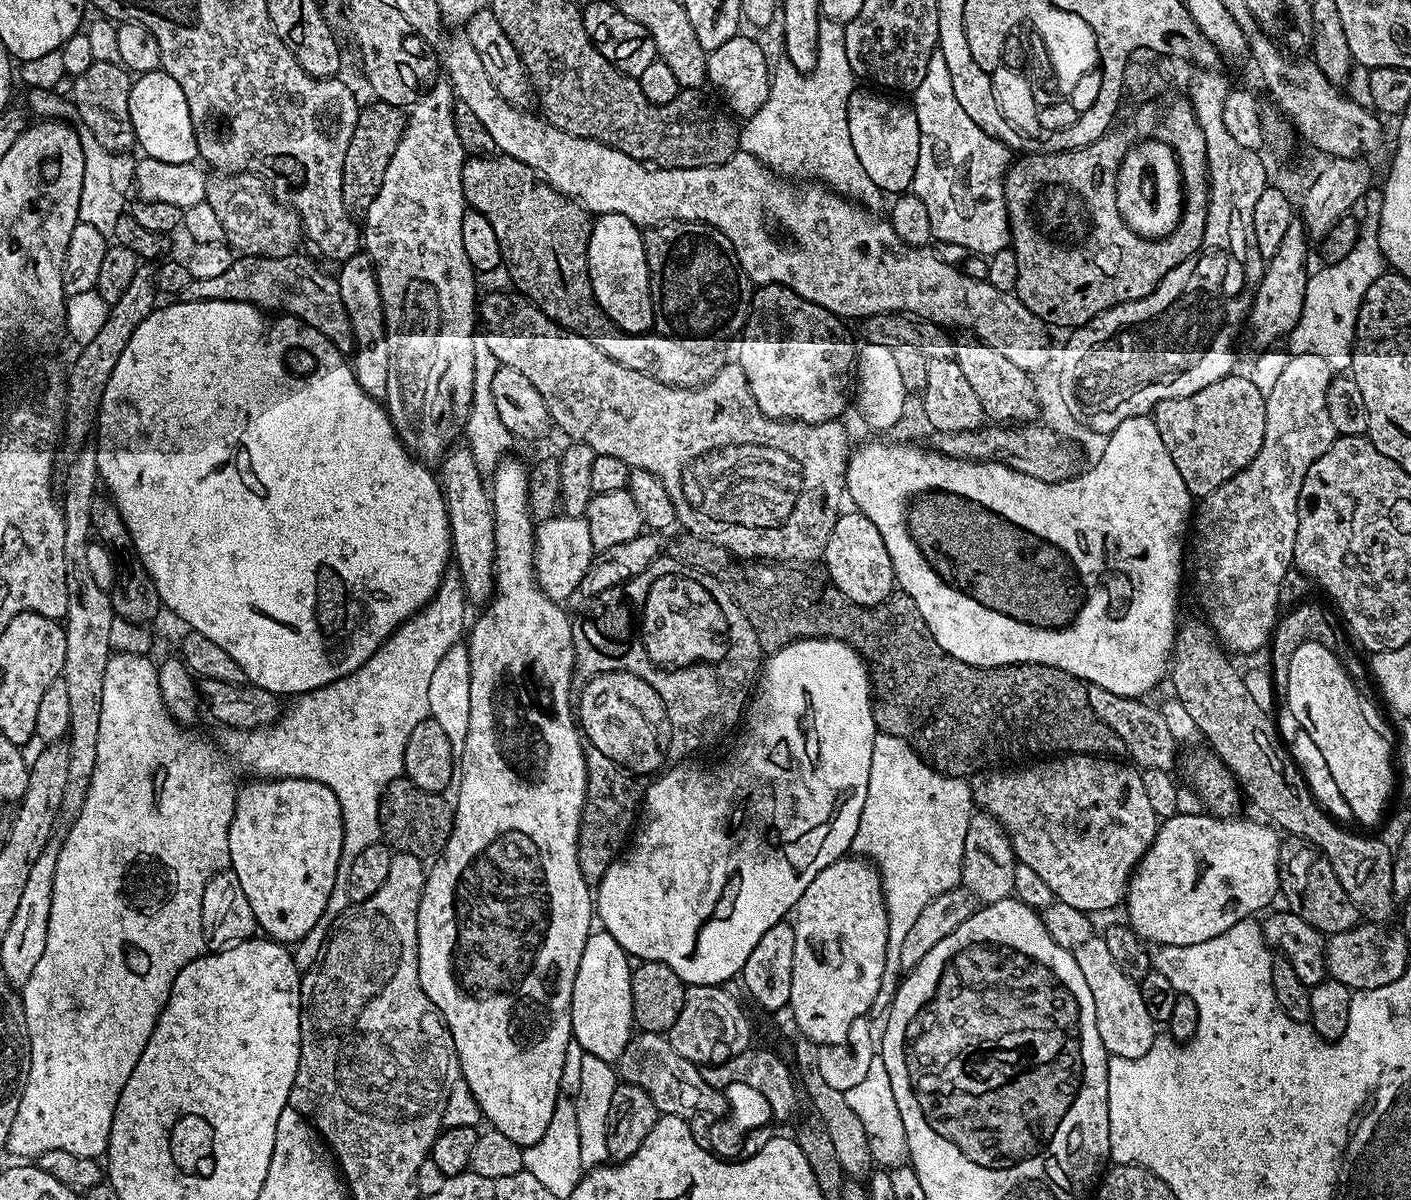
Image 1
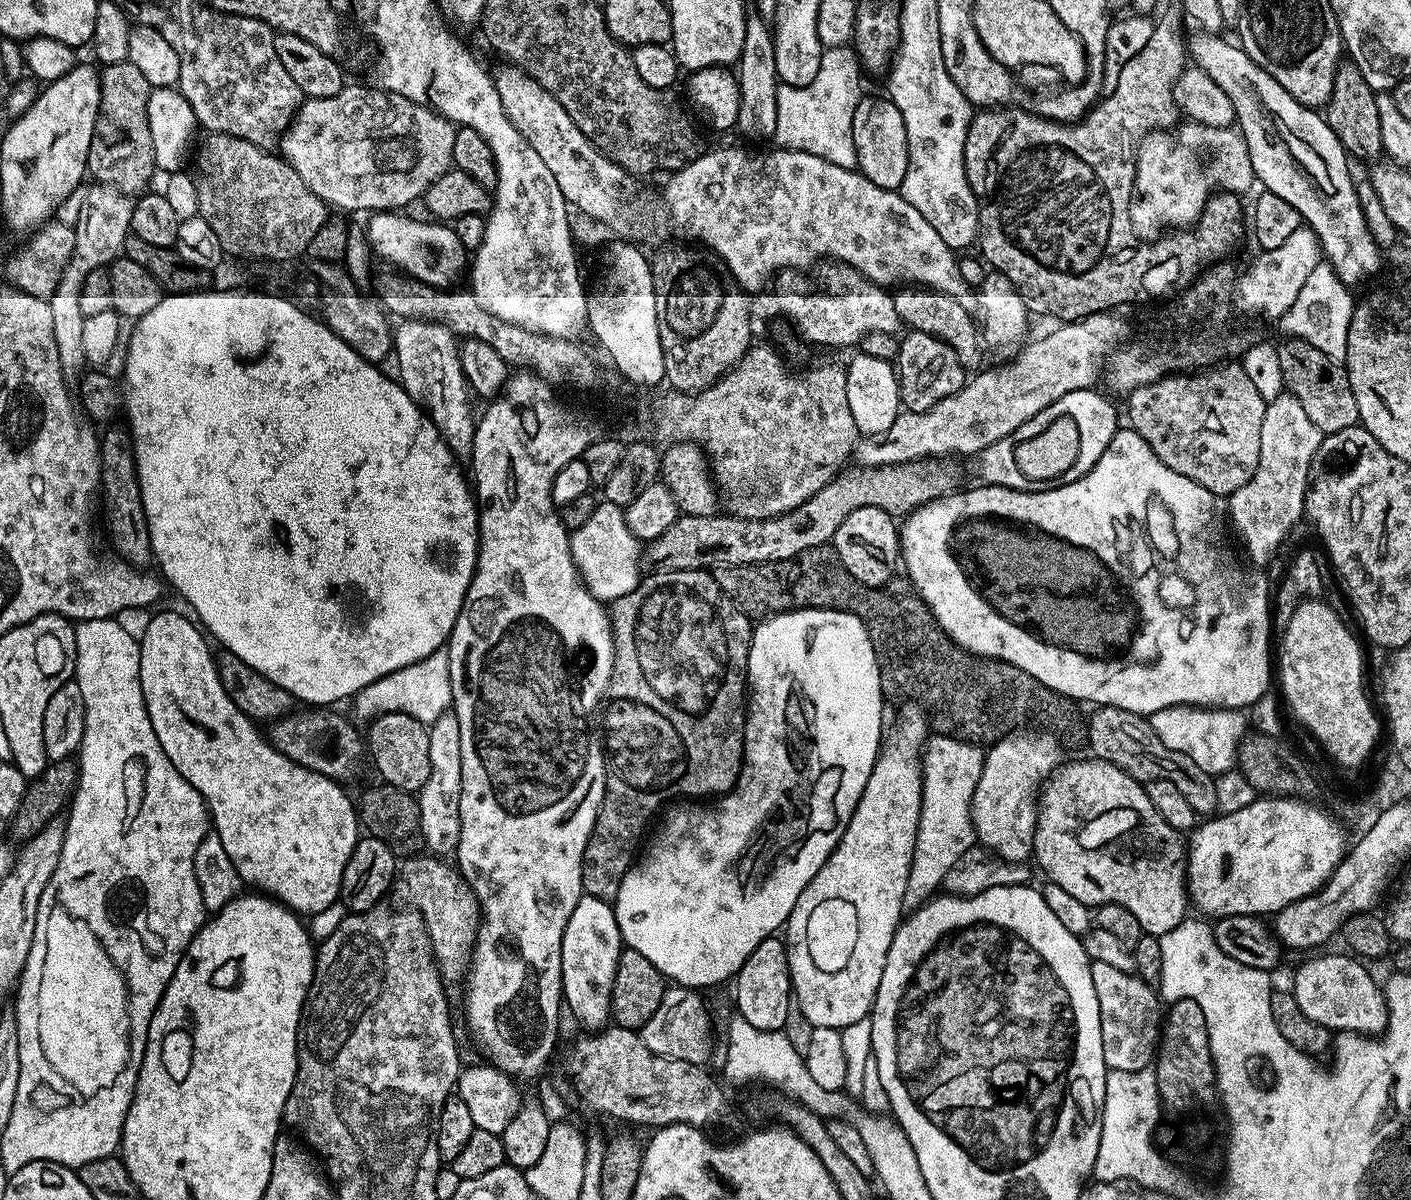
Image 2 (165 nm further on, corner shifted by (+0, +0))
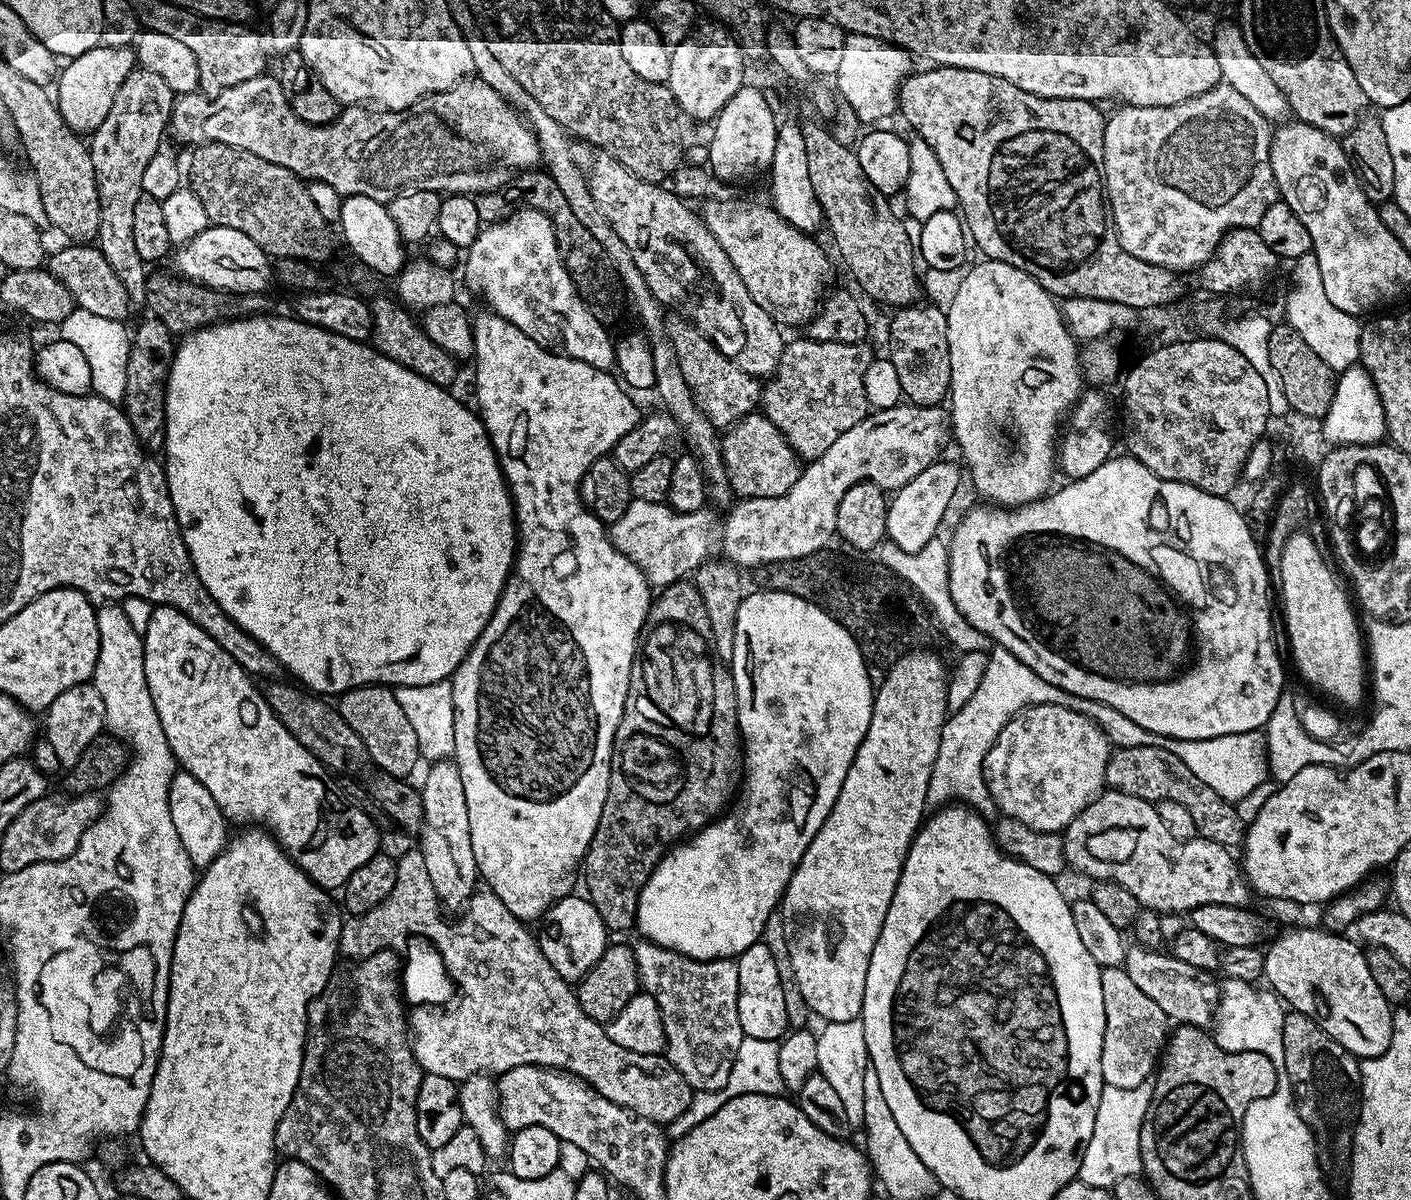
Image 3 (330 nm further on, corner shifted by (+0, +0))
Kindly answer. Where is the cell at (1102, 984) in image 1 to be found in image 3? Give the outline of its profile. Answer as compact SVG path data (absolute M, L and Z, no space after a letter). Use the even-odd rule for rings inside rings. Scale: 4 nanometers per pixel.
M1122 966L1101 968L1100 977L1102 978L1102 1006L1106 1010L1106 1030L1102 1038L1102 1078L1105 1084L1118 1086L1122 1090L1130 1090L1134 1086L1142 1086L1142 1082L1149 1080L1155 1073L1160 1053L1164 1051L1164 1042L1168 1038L1170 1021L1166 1014L1162 1014L1158 1002L1154 1002L1154 998L1149 998L1130 979L1130 974L1126 974Z

